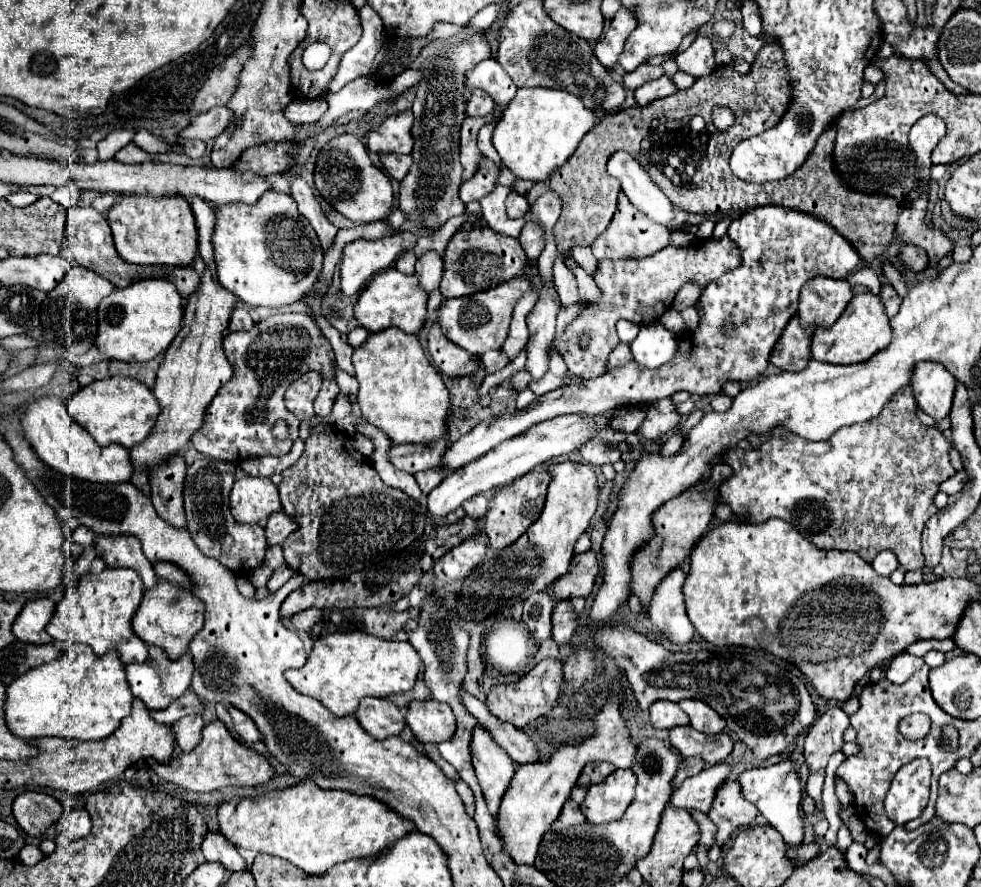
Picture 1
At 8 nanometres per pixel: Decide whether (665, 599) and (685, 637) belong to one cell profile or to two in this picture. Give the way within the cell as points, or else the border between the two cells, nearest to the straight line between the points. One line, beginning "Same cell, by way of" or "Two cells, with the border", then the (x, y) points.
Same cell, by way of (668, 618)

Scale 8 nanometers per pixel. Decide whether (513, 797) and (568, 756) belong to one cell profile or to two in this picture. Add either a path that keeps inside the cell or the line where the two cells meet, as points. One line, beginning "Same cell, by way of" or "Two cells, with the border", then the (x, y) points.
Same cell, by way of (535, 783)

